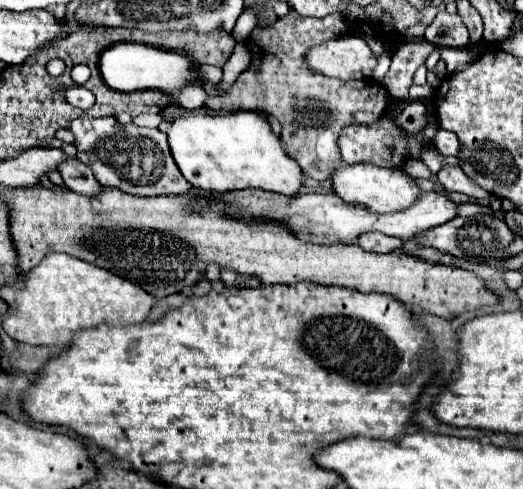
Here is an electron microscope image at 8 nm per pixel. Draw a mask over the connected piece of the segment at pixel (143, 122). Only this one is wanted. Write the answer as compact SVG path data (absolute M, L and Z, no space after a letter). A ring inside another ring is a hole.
M145 113L145 115L133 117L133 123L135 123L137 127L159 127L161 121L163 121L161 115L153 115L153 113Z

